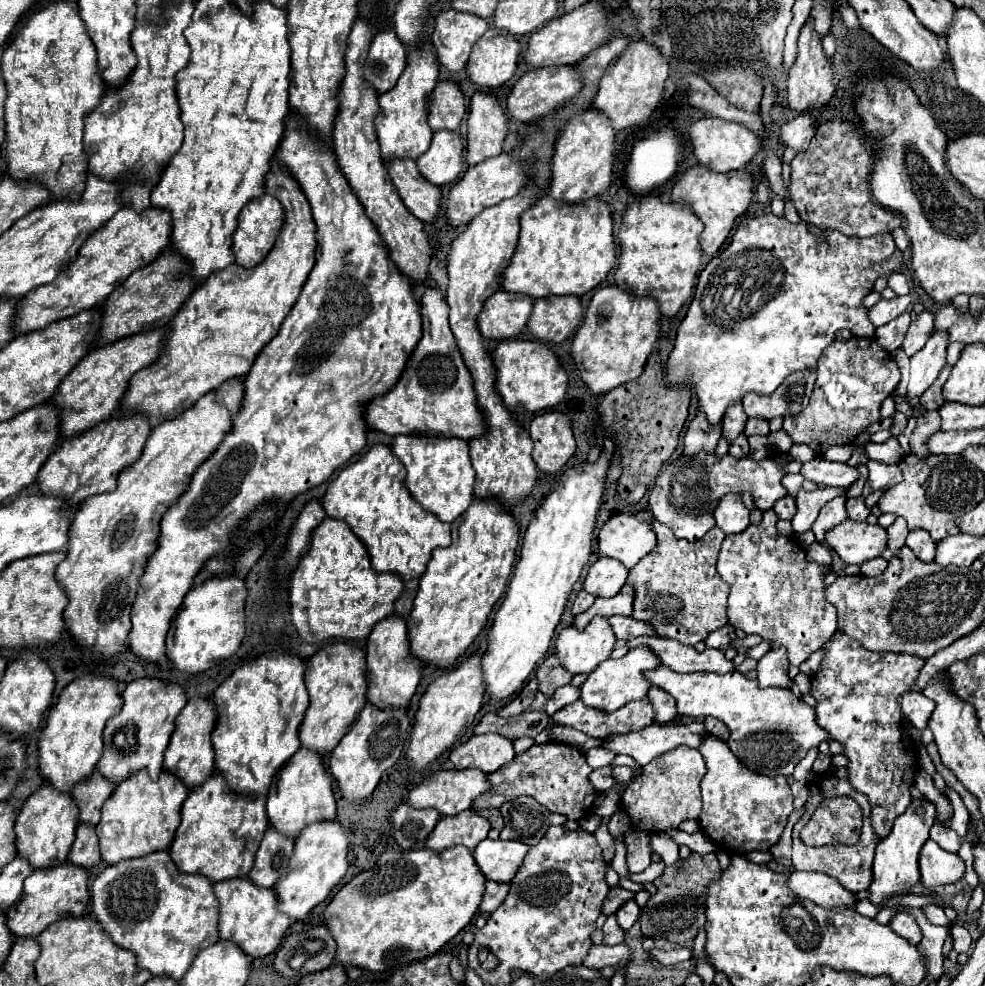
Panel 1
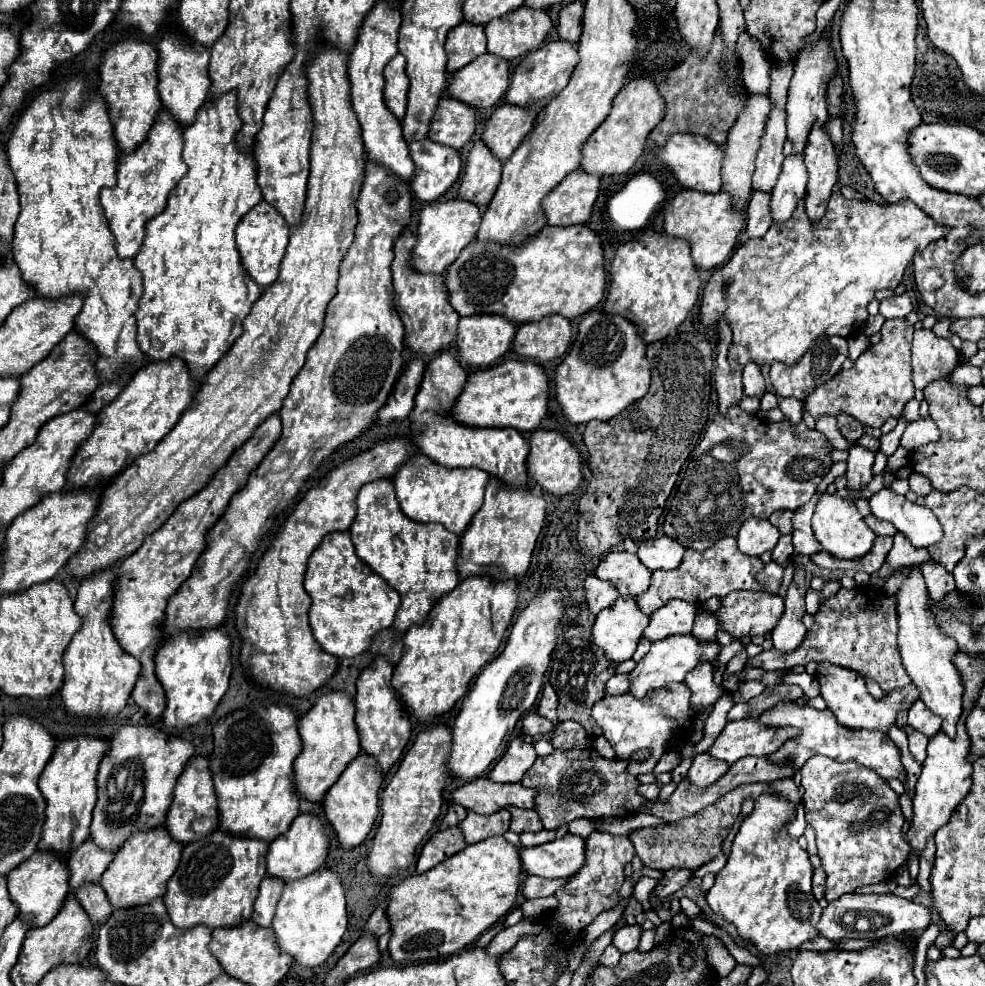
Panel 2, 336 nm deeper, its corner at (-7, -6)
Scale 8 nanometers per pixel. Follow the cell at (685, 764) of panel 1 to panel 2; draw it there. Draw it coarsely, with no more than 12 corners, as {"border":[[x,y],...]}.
{"border":[[705,753],[693,757],[687,781],[709,787],[729,765],[709,759]]}

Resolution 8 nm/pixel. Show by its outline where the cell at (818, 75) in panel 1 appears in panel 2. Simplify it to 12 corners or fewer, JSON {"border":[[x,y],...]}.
{"border":[[817,123],[805,145],[805,209],[825,213],[837,183],[837,153]]}

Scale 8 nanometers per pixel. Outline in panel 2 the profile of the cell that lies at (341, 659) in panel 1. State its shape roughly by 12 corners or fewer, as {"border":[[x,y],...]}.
{"border":[[317,697],[299,719],[295,785],[321,801],[361,751],[353,699]]}

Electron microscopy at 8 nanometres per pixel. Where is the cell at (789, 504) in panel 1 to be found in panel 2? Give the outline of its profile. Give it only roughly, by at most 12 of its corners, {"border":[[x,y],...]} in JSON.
{"border":[[777,511],[769,517],[781,533],[793,531],[793,511]]}

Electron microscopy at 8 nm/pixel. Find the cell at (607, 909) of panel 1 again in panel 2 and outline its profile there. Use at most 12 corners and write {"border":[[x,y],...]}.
{"border":[[671,869],[653,895],[665,899],[691,879],[691,869]]}

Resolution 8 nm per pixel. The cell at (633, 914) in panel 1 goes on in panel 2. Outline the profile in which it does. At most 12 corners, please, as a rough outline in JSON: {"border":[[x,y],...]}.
{"border":[[625,925],[613,937],[621,953],[639,945],[641,927]]}

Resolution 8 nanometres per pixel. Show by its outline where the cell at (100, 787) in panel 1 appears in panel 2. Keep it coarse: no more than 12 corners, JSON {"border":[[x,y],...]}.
{"border":[[89,837],[69,855],[71,891],[99,881],[113,855]]}

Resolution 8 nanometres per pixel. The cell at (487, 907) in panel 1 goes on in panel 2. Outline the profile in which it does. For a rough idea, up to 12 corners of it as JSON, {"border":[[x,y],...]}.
{"border":[[527,877],[521,883],[525,899],[549,897],[567,879]]}

